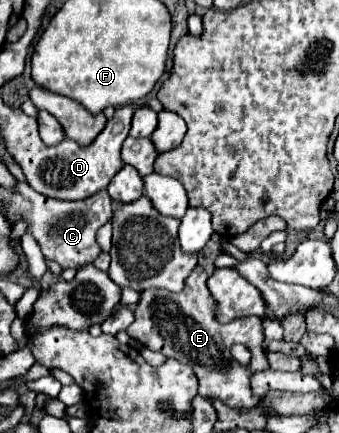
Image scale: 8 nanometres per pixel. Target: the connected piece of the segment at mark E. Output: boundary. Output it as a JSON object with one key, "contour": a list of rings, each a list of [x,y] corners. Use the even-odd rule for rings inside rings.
{"contour":[[[197,266],[197,268],[195,268],[195,270],[193,270],[193,272],[191,272],[191,276],[189,276],[189,278],[187,278],[187,280],[185,280],[185,288],[183,288],[183,290],[181,290],[181,292],[179,292],[179,296],[177,296],[177,294],[171,294],[171,292],[169,292],[169,290],[161,290],[161,288],[151,288],[151,290],[145,290],[145,292],[143,292],[143,294],[141,294],[141,302],[139,302],[139,304],[137,304],[137,308],[135,308],[135,322],[133,322],[133,324],[131,324],[131,326],[129,326],[129,328],[127,328],[127,334],[129,334],[129,336],[131,336],[131,338],[133,338],[133,340],[137,340],[137,342],[141,342],[141,344],[143,344],[143,346],[147,346],[147,348],[151,348],[151,350],[155,350],[155,352],[161,352],[161,354],[165,354],[165,356],[167,356],[167,358],[175,358],[175,360],[179,360],[179,362],[183,362],[183,364],[189,364],[189,366],[191,366],[191,368],[193,368],[193,370],[195,370],[195,372],[197,372],[197,380],[199,380],[199,390],[201,390],[201,396],[203,396],[203,398],[219,398],[219,400],[221,400],[221,402],[227,402],[227,406],[235,406],[235,408],[257,408],[257,406],[259,406],[259,404],[261,404],[261,402],[263,402],[263,396],[255,396],[255,394],[253,394],[253,392],[251,392],[251,384],[249,384],[249,380],[251,380],[251,376],[253,376],[253,374],[255,374],[255,372],[261,372],[261,370],[267,370],[267,368],[269,368],[269,362],[267,362],[267,356],[265,356],[265,350],[263,350],[263,322],[261,322],[261,318],[259,318],[259,316],[245,316],[245,318],[235,318],[235,320],[233,320],[233,322],[229,322],[229,324],[223,324],[223,322],[219,322],[219,320],[217,320],[217,316],[215,316],[215,312],[217,312],[217,302],[215,302],[215,300],[213,300],[213,296],[211,296],[211,292],[209,292],[209,288],[207,288],[207,278],[209,278],[209,276],[207,276],[207,272],[205,272],[205,270],[203,270],[203,268],[201,268],[201,266]],[[175,296],[177,296],[177,298],[179,298],[179,300],[177,300],[177,302],[175,302]],[[171,300],[173,300],[173,302],[175,302],[175,304],[177,304],[177,308],[179,308],[179,316],[177,316],[177,312],[167,312],[167,308],[165,308],[165,302],[171,302]],[[233,344],[245,344],[245,346],[247,346],[247,348],[249,348],[249,352],[251,352],[251,362],[249,362],[249,364],[247,364],[247,366],[243,366],[243,364],[239,364],[239,362],[235,362],[235,360],[233,360],[233,358],[231,358],[231,346],[233,346]]]}

